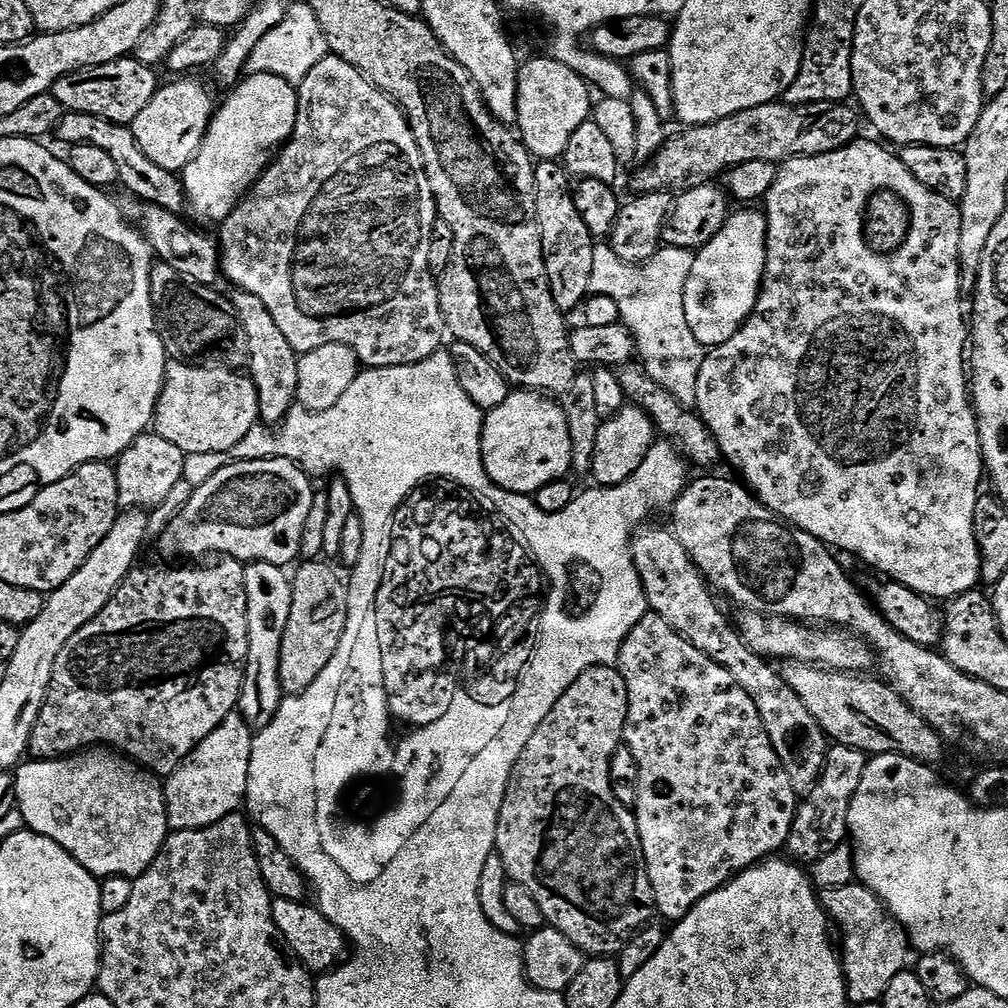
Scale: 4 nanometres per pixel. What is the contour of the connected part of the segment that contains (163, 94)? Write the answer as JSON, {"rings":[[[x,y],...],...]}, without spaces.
{"rings":[[[176,78],[173,84],[157,87],[146,110],[138,114],[130,125],[140,149],[166,170],[180,174],[198,154],[214,115],[214,103],[208,88],[196,78]]]}

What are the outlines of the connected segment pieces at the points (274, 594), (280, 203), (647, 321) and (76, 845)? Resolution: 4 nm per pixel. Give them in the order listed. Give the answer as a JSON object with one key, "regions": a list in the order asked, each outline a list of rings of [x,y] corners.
{"regions":[[[[252,562],[245,567],[246,622],[248,623],[248,662],[244,665],[244,689],[240,691],[239,715],[254,730],[265,728],[286,699],[280,684],[280,655],[286,622],[290,622],[292,582],[279,564]]],[[[329,54],[325,60],[318,62],[318,66],[314,66],[314,70],[310,70],[310,74],[306,74],[306,78],[298,86],[298,118],[296,125],[292,131],[292,136],[288,139],[288,143],[279,149],[278,155],[273,159],[272,163],[264,169],[260,179],[253,183],[252,187],[244,193],[241,201],[237,204],[236,209],[227,216],[222,225],[219,227],[220,236],[218,235],[218,247],[220,250],[220,266],[222,269],[223,279],[229,280],[239,291],[249,292],[250,294],[258,294],[258,298],[262,298],[262,302],[266,302],[266,310],[270,310],[270,314],[274,314],[274,322],[278,322],[278,327],[282,329],[282,334],[286,334],[290,346],[294,346],[294,350],[298,354],[309,352],[310,350],[318,350],[318,346],[330,346],[331,344],[345,344],[354,350],[354,354],[358,354],[361,365],[365,369],[369,368],[389,368],[390,366],[406,366],[407,364],[417,364],[426,358],[430,358],[438,351],[441,351],[440,344],[446,337],[446,329],[444,326],[444,315],[442,314],[442,306],[440,305],[440,286],[437,277],[432,275],[430,270],[430,219],[428,220],[428,212],[424,209],[424,199],[427,201],[430,196],[428,187],[428,177],[424,175],[424,159],[420,153],[418,142],[414,138],[412,128],[408,124],[408,117],[404,115],[403,108],[388,95],[384,89],[372,83],[363,72],[354,67],[350,62],[346,62],[342,58]]],[[[600,242],[594,250],[594,266],[590,274],[592,292],[618,302],[620,319],[631,330],[639,363],[643,364],[650,378],[674,394],[674,398],[685,402],[695,401],[698,370],[702,370],[706,355],[698,338],[694,338],[694,330],[690,330],[690,322],[686,322],[684,305],[686,278],[690,278],[695,261],[695,255],[687,248],[661,246],[644,264],[627,264],[607,243]]],[[[96,746],[55,760],[32,758],[21,763],[14,775],[18,816],[28,823],[25,825],[40,836],[58,842],[58,846],[65,848],[94,877],[135,878],[142,875],[152,865],[170,835],[164,784],[129,757],[107,746]]]]}

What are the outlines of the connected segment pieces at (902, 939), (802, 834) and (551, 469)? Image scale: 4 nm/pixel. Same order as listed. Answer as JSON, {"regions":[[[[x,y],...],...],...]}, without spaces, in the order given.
{"regions":[[[[859,882],[826,889],[819,893],[824,911],[840,927],[838,955],[844,965],[844,981],[848,991],[849,1005],[872,1004],[883,1001],[886,986],[909,967],[908,935],[899,922],[885,908],[884,903],[870,889]]],[[[837,743],[829,747],[820,781],[796,806],[794,826],[790,826],[786,845],[787,855],[793,861],[804,866],[811,866],[849,839],[850,802],[854,802],[854,794],[858,794],[858,785],[862,783],[862,774],[866,774],[868,761],[869,757],[859,752],[857,748]]],[[[512,390],[509,391],[506,402],[502,406],[494,406],[487,409],[484,417],[484,429],[482,430],[482,462],[486,466],[486,474],[501,488],[507,492],[522,492],[525,494],[535,494],[546,482],[565,479],[573,471],[572,467],[572,427],[568,425],[568,416],[564,412],[563,403],[554,401],[543,392],[534,392],[531,390]]]]}

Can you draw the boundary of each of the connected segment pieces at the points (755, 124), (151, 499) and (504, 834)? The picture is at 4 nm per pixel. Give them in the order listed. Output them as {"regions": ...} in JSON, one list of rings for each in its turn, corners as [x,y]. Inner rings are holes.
{"regions":[[[[773,102],[754,106],[750,110],[735,112],[709,124],[685,127],[680,130],[684,132],[678,133],[677,136],[669,135],[664,145],[656,151],[655,156],[637,170],[636,177],[632,180],[633,189],[631,191],[636,194],[641,192],[679,194],[686,188],[713,183],[717,178],[723,177],[728,169],[736,168],[742,162],[754,162],[755,160],[783,162],[793,160],[795,156],[830,154],[834,150],[842,150],[848,144],[853,143],[861,135],[860,124],[862,125],[862,120],[857,109],[848,102],[818,102],[817,104]]],[[[155,434],[138,437],[115,461],[118,478],[118,498],[124,510],[153,510],[164,504],[172,496],[176,487],[181,487],[184,478],[184,458],[182,450],[174,442]]],[[[599,664],[583,672],[570,686],[570,690],[566,690],[566,694],[562,694],[562,698],[558,698],[558,702],[554,702],[554,710],[550,710],[550,714],[546,714],[546,718],[542,718],[542,726],[538,726],[538,730],[534,730],[534,738],[530,738],[530,742],[526,742],[526,750],[522,750],[522,758],[518,758],[518,762],[510,774],[506,798],[502,802],[502,810],[498,814],[495,851],[506,866],[509,881],[526,886],[526,890],[530,890],[530,894],[534,894],[538,906],[542,906],[545,921],[562,934],[566,934],[566,938],[570,938],[570,942],[574,942],[574,946],[578,946],[592,958],[615,957],[624,949],[626,942],[630,942],[633,934],[640,931],[657,915],[654,890],[650,886],[650,874],[646,874],[646,858],[638,834],[635,811],[622,806],[622,802],[618,802],[618,798],[614,798],[614,790],[610,786],[610,762],[617,750],[624,744],[624,727],[627,717],[628,683],[626,678],[622,678],[619,667]]]]}

